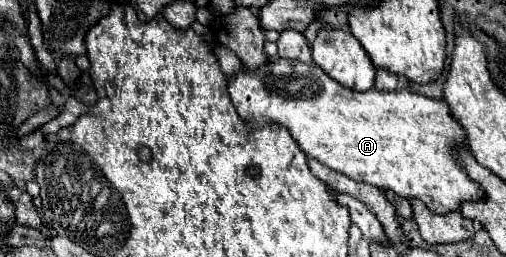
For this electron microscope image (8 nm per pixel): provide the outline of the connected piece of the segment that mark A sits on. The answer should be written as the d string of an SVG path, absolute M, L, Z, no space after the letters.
M267 61L257 69L241 69L227 79L227 91L239 117L251 127L281 125L289 129L291 137L299 143L307 157L383 191L393 191L405 199L421 199L433 213L457 211L463 199L479 199L481 189L465 175L465 171L453 161L453 147L465 145L465 135L459 123L451 117L445 101L429 99L409 89L401 91L377 91L367 93L347 89L335 79L327 77L317 65L301 61Z

